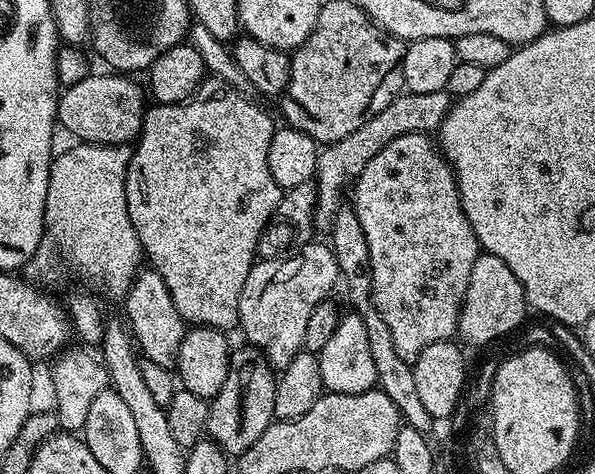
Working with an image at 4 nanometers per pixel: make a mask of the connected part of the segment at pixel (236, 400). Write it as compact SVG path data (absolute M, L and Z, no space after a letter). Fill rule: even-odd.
M243 346L228 357L228 377L222 390L213 396L208 406L207 435L220 445L229 457L239 458L267 430L275 417L274 390L277 373L259 348Z

